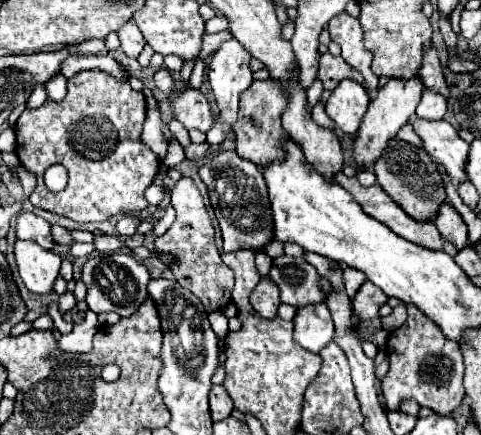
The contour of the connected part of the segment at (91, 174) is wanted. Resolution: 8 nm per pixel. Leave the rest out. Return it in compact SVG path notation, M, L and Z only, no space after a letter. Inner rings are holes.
M82 70L68 78L68 94L62 102L46 100L40 108L22 112L16 130L16 156L20 164L36 174L36 188L30 202L42 210L68 216L76 222L102 222L118 214L138 214L148 202L144 190L152 184L160 160L156 154L140 142L140 132L146 120L146 98L142 92L130 88L128 82L120 82L102 70ZM52 164L62 164L68 170L68 186L62 192L50 192L44 186L44 170Z

